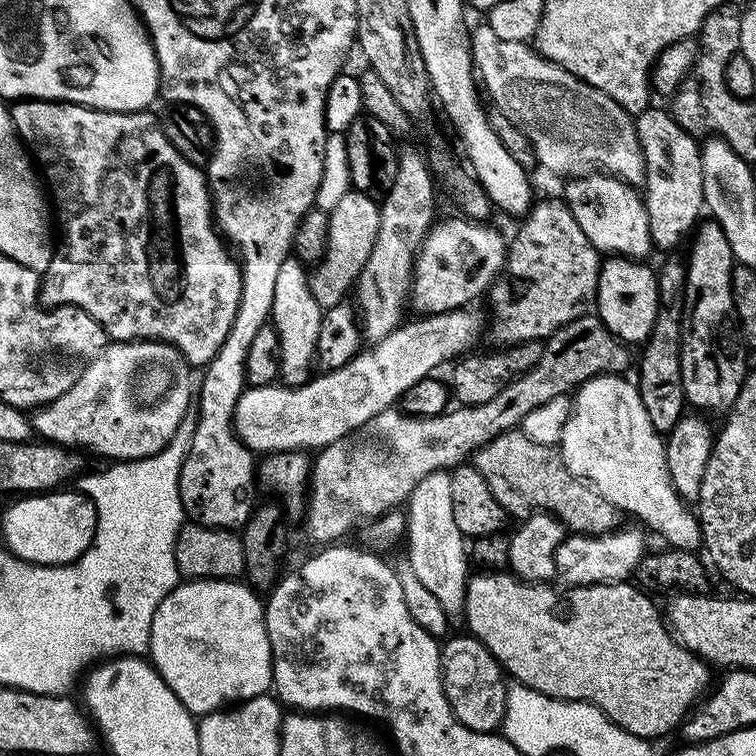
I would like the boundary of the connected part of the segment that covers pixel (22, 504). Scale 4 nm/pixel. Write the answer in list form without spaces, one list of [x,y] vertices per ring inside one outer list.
[[[53,490],[47,494],[28,494],[4,516],[4,540],[7,551],[31,564],[71,564],[90,547],[96,533],[96,507],[87,495],[79,496],[68,490]]]

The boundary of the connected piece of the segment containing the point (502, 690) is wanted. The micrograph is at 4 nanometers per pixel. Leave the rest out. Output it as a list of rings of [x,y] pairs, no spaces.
[[[449,635],[440,644],[440,669],[442,670],[442,690],[450,702],[450,710],[462,726],[475,732],[495,733],[504,723],[506,698],[509,685],[504,684],[506,673],[500,663],[486,650],[477,636]]]

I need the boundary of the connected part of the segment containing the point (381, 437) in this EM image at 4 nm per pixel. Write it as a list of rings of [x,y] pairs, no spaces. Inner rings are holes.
[[[595,314],[582,315],[574,322],[562,326],[553,336],[543,341],[543,346],[540,361],[526,374],[511,380],[501,392],[490,398],[490,402],[456,406],[456,409],[453,407],[432,417],[409,415],[393,406],[370,418],[370,422],[358,426],[358,430],[354,430],[349,436],[338,438],[334,443],[319,449],[314,456],[310,495],[306,501],[309,538],[317,540],[317,545],[320,546],[343,541],[344,535],[354,531],[359,524],[367,525],[387,512],[399,509],[411,496],[414,486],[418,486],[418,482],[426,478],[426,474],[451,470],[471,461],[479,448],[486,446],[503,432],[513,431],[517,426],[523,425],[526,414],[530,414],[530,410],[538,410],[542,402],[568,396],[577,386],[596,376],[627,373],[627,368],[634,364],[634,356],[628,353],[631,352],[629,345],[618,339]]]

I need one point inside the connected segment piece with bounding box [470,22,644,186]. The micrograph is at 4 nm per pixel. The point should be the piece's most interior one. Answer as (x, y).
(574, 129)

